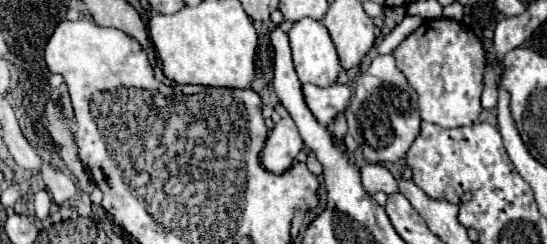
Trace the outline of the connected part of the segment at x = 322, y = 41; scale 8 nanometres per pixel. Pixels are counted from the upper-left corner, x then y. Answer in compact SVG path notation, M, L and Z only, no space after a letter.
M301 19L293 25L293 29L289 31L289 41L291 41L291 51L293 51L293 63L295 63L295 71L299 75L299 81L311 83L315 87L329 87L337 81L337 75L341 73L341 65L339 65L339 57L335 51L335 45L329 37L327 27L321 21L315 19Z

